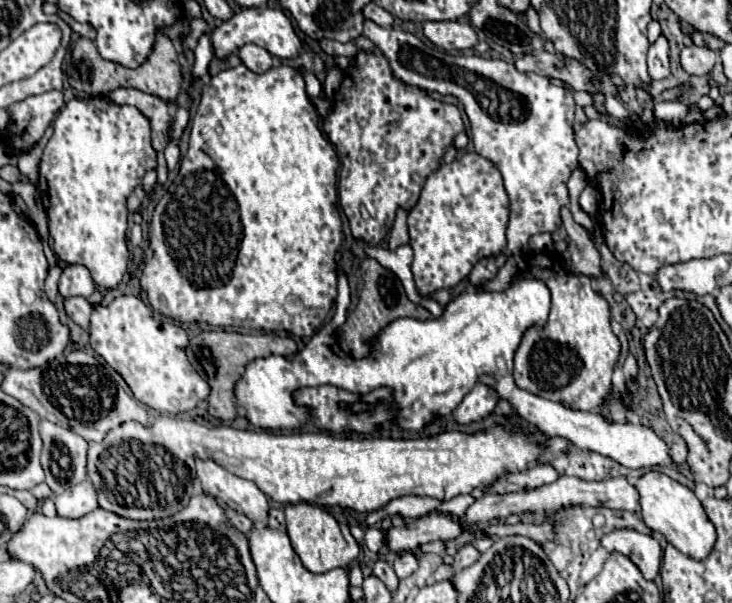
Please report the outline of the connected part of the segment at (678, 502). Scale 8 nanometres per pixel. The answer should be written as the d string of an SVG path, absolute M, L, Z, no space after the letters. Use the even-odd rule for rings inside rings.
M649 471L645 473L639 481L637 481L637 491L641 495L641 515L643 515L643 521L645 525L651 529L651 531L659 531L671 545L675 545L681 553L685 553L687 557L693 557L697 561L705 559L713 545L715 545L715 525L711 525L701 501L695 497L695 493L669 479L667 475L659 473L659 471Z

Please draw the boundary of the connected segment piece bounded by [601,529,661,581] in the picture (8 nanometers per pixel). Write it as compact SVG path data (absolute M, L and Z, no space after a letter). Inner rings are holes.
M617 529L605 535L601 539L601 545L609 553L617 551L629 557L649 581L657 577L661 565L661 545L651 535L643 535L633 529Z

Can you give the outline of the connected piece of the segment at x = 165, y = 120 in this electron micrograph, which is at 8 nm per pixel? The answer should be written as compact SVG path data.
M115 89L107 95L107 99L115 105L133 105L151 121L151 145L155 151L163 151L169 143L169 105L155 95L143 93L139 89Z

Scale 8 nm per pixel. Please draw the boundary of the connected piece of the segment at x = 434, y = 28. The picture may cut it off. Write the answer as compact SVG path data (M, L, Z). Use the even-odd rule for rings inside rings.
M425 21L425 37L445 51L453 49L471 49L477 43L477 33L467 21Z

